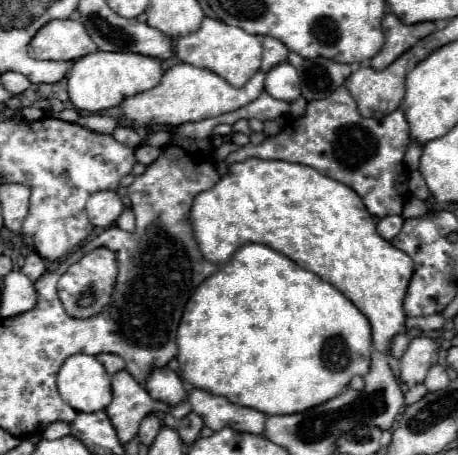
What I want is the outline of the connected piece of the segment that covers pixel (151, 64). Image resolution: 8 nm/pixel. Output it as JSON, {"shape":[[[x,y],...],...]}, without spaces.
{"shape":[[[93,52],[79,58],[69,74],[69,98],[77,110],[99,112],[119,106],[121,98],[133,96],[137,92],[151,90],[159,84],[163,76],[163,66],[159,58],[135,54],[135,52]]]}

